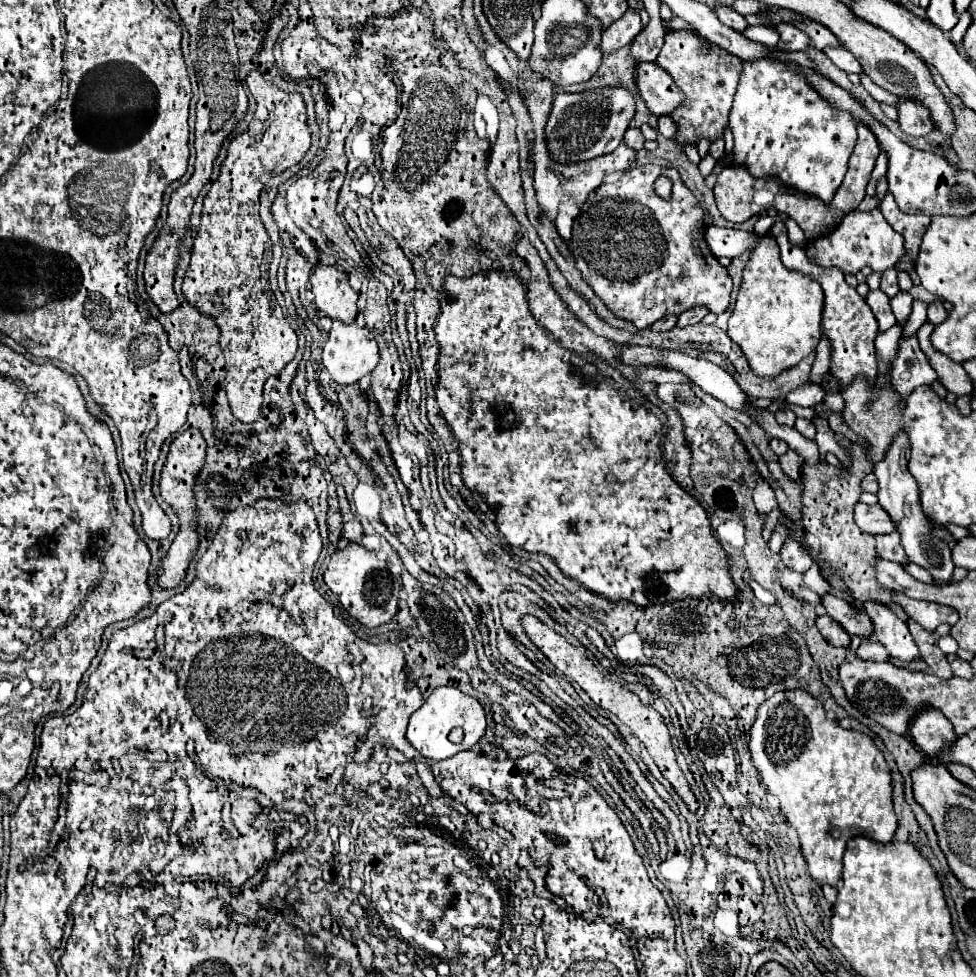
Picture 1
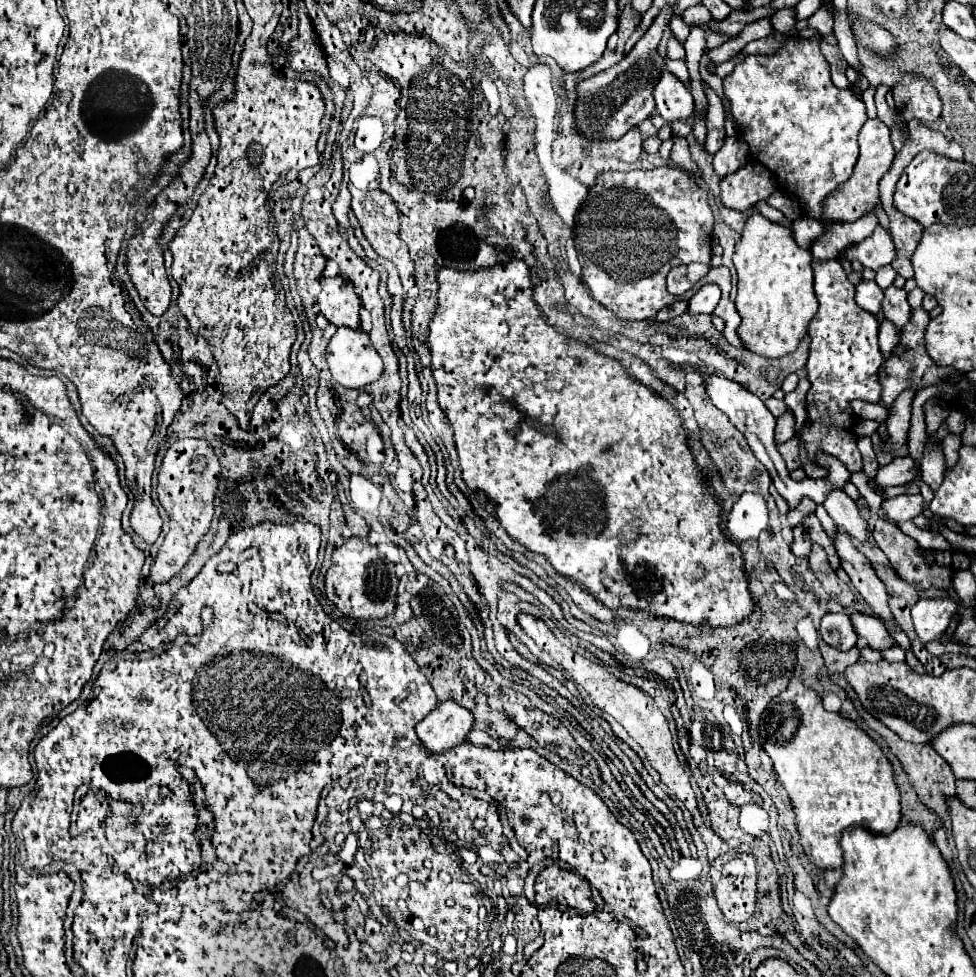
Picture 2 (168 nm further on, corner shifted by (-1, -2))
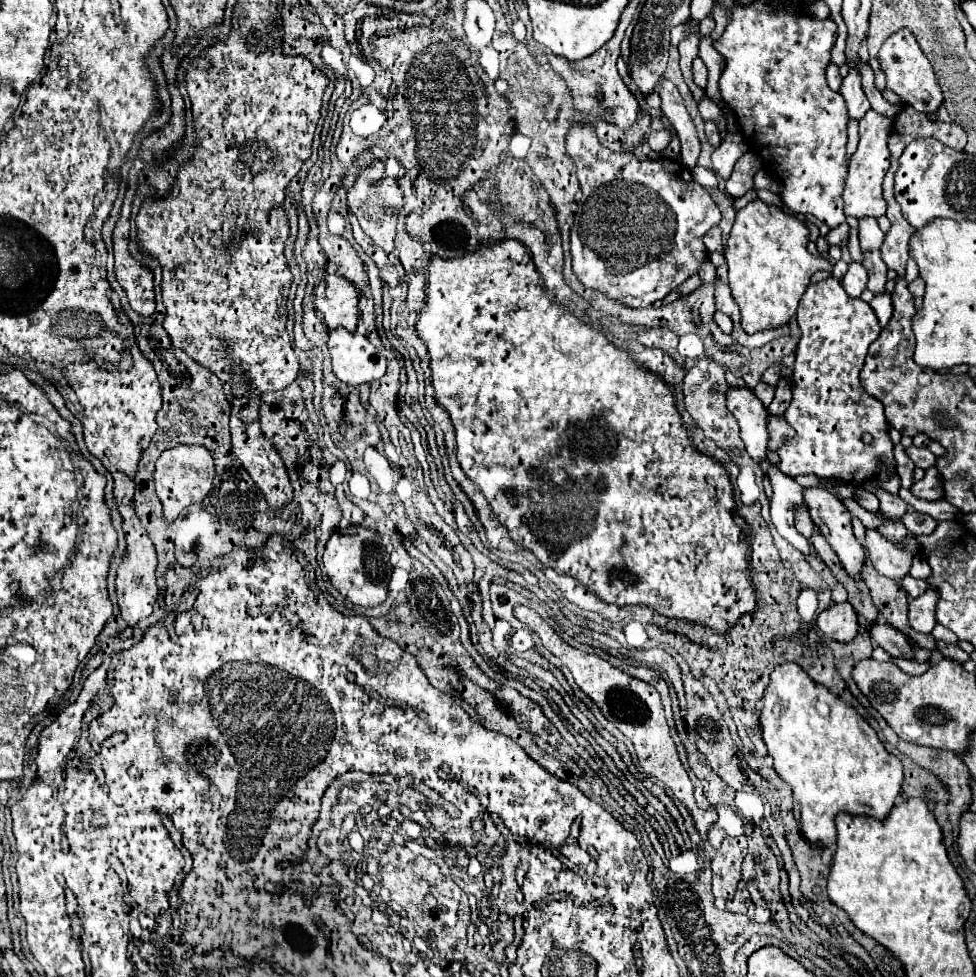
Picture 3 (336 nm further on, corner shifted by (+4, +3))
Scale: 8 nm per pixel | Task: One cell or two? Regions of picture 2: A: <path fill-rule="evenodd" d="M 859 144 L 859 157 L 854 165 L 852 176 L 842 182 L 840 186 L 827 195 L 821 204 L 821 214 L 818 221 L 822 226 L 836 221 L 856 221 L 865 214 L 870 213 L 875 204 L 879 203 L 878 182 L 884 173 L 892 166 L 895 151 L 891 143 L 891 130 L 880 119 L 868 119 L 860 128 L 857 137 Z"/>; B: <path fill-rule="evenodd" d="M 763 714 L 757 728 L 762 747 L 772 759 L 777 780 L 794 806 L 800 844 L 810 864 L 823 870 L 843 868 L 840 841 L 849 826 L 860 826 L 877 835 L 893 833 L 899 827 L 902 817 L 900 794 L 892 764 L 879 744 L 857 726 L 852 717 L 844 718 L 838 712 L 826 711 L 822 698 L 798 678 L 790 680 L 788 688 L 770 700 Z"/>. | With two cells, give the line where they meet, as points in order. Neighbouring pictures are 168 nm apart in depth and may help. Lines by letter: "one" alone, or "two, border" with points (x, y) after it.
A: one
B: one

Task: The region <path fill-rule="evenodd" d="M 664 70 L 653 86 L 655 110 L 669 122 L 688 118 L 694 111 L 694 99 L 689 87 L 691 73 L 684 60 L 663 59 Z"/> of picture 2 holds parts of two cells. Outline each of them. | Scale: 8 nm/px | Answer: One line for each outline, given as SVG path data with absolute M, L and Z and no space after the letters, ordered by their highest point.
M664 58L663 65L664 65L664 69L666 69L667 71L670 71L670 73L676 75L676 77L678 77L678 79L680 79L680 81L682 81L682 83L690 85L691 73L688 72L688 68L687 68L684 60L682 60L682 61L674 60L673 61L669 58Z
M664 69L653 86L655 110L669 122L688 118L694 111L694 99L689 85Z

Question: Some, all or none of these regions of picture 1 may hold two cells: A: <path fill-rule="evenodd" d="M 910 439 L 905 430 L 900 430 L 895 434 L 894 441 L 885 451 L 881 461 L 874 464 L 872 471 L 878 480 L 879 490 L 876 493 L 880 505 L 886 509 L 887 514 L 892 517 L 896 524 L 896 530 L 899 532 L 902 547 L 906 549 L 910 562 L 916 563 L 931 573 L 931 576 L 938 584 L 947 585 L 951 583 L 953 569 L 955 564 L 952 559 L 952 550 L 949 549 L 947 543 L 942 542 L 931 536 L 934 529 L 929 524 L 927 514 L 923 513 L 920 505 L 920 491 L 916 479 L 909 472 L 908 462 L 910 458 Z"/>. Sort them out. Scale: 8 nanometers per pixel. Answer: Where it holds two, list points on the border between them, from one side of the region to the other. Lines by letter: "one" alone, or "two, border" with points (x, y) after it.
A: one

